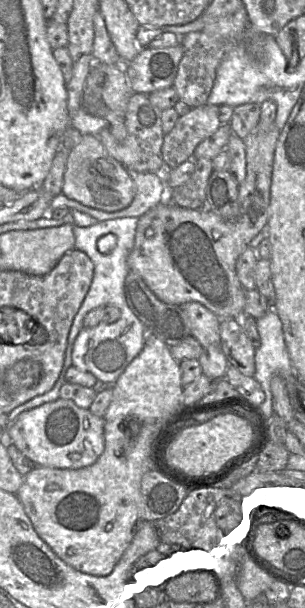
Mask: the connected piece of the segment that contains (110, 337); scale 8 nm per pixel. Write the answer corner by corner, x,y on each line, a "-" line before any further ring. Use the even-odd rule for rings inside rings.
121,291
120,298
114,296
110,305
120,310
121,317
111,324
100,322
93,328
82,328
73,345
72,366
80,371
93,374
100,382
113,385
143,349
147,328
124,302

